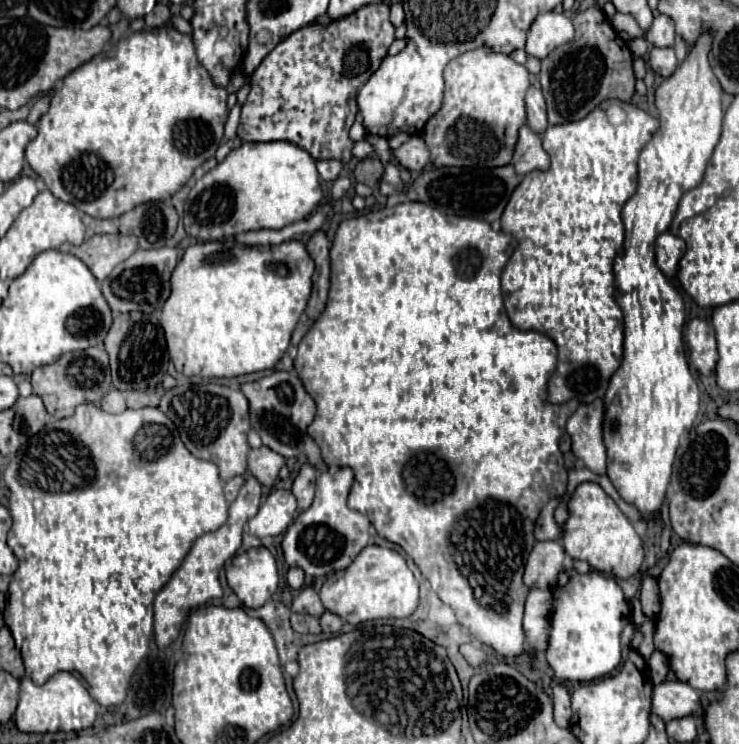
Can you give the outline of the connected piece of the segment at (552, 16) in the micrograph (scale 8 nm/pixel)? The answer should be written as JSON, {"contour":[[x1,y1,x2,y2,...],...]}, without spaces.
{"contour":[[544,12,538,14,528,30,526,52,536,58,548,56,554,48,570,42,574,38,572,20,566,14]]}

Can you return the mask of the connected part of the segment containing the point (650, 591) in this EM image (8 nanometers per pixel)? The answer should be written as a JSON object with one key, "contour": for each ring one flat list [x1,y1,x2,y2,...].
{"contour":[[646,576,642,580,642,590,640,590,640,602,642,602,642,612,654,620,660,612,660,594,658,594,658,584,654,578]]}

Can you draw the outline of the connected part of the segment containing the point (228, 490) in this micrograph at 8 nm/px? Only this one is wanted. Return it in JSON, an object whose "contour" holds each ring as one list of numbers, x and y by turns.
{"contour":[[234,476,232,480,228,480,228,482,224,484,224,494,226,494,226,500,228,500,228,502,234,502,234,500,236,500,238,490,240,490,242,484,244,484,244,478,242,478,242,476]]}

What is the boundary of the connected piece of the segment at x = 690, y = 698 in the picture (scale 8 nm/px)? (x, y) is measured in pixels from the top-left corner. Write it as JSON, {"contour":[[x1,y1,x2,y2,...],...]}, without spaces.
{"contour":[[666,680,654,686,652,694,652,712,660,716,664,722,674,718,684,718,694,714,700,708,700,696,694,688,680,680]]}

